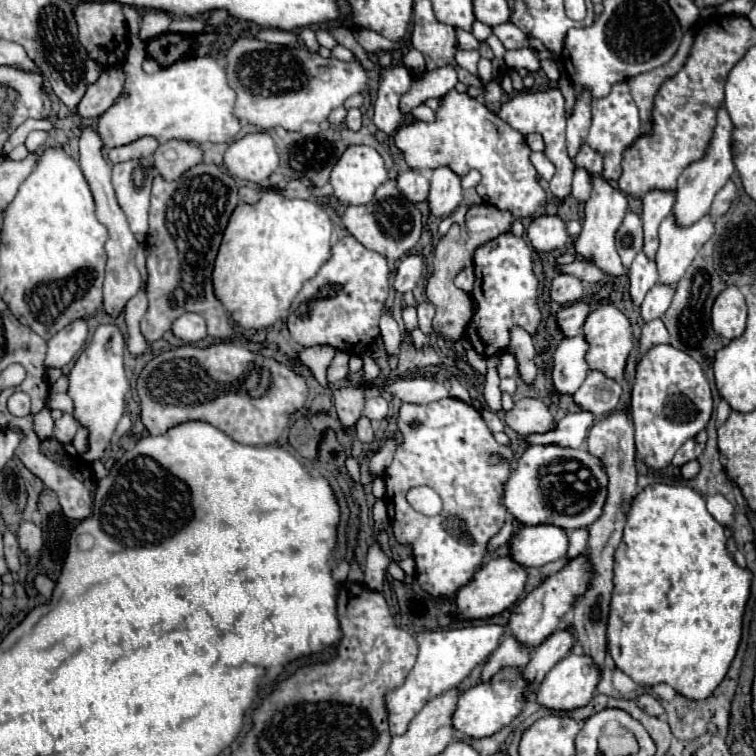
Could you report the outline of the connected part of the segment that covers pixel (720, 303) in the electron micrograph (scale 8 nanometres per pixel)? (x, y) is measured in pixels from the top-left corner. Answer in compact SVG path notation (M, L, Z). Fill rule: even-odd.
M726 287L712 305L712 327L720 337L734 339L746 327L746 301L738 287Z

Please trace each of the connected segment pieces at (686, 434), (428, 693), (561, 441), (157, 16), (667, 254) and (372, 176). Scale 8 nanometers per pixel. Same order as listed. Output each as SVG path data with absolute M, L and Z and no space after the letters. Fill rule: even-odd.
M672 345L648 349L636 367L630 411L636 427L636 451L648 467L664 469L670 465L674 453L706 427L712 415L712 393L702 367Z
M494 623L418 633L416 635L416 641L418 641L416 665L412 667L404 685L400 685L398 689L386 695L386 707L390 715L390 733L402 735L408 729L410 721L420 713L420 709L432 697L442 695L450 689L456 689L472 673L476 665L480 665L492 655L492 651L500 645L502 635L504 635L504 627L494 625Z
M576 411L564 415L554 429L546 433L532 433L522 437L528 445L562 445L562 447L572 447L580 449L584 445L586 433L590 425L594 423L594 415L588 411Z
M144 11L138 35L146 43L146 41L166 33L170 23L172 23L172 17L168 13L164 13L164 11Z
M672 215L666 217L660 223L660 247L656 251L658 281L664 285L676 285L712 233L714 221L708 215L690 227L678 227Z
M352 145L330 173L334 199L340 205L362 205L374 197L378 185L388 181L380 153L368 145Z

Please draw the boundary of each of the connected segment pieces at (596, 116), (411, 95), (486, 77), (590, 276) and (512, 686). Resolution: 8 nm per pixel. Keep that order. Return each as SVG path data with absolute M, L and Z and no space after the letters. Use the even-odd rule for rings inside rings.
M618 83L612 87L610 95L608 97L602 97L602 99L592 99L592 125L590 125L590 135L586 139L586 145L592 147L596 153L602 155L602 161L604 161L604 169L602 169L602 177L610 183L614 183L620 173L622 173L622 167L620 167L620 161L622 161L622 153L624 149L634 141L638 139L640 135L640 117L638 117L638 107L630 95L630 89L626 83Z
M454 65L426 71L422 77L412 81L410 91L400 101L400 111L404 115L410 115L410 109L418 107L430 97L442 97L442 93L448 93L456 83L458 83L458 73Z
M488 59L478 61L478 77L484 85L488 85L492 81L492 63Z
M576 259L570 265L556 265L556 271L574 275L574 277L578 277L584 283L598 283L598 281L604 279L604 273L594 263L584 261L584 259Z
M518 667L502 669L490 681L478 683L460 695L456 711L452 715L452 727L470 739L490 737L496 731L500 731L500 727L510 725L510 721L522 711L524 693L526 693L526 683L520 675L520 669Z

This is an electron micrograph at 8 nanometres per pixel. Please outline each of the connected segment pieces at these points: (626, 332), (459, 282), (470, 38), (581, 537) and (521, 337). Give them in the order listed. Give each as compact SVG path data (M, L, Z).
M602 305L588 315L582 331L584 331L584 339L590 345L590 349L586 351L586 357L584 357L588 367L592 371L604 373L606 377L610 377L614 381L622 381L626 359L634 347L634 335L632 335L632 327L630 327L628 317L612 305Z
M466 271L458 273L458 277L454 279L454 285L470 295L472 293L472 285L474 285L474 273L466 273Z
M456 29L456 41L458 41L458 49L478 49L480 47L480 41L464 29Z
M574 529L568 531L568 551L566 551L566 561L576 559L578 555L582 555L586 549L586 529Z
M522 327L510 329L510 345L508 353L512 353L518 359L518 371L526 383L532 383L536 377L536 365L534 365L534 345L528 331Z

